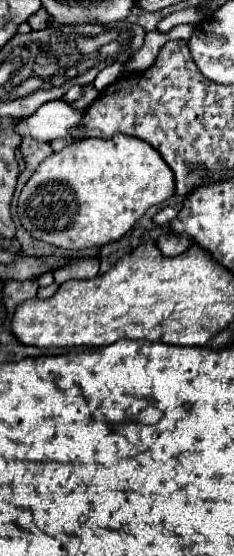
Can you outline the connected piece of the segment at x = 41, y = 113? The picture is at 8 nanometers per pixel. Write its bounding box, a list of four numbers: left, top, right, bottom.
[16,101,84,141]

